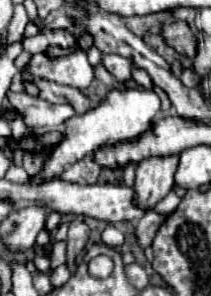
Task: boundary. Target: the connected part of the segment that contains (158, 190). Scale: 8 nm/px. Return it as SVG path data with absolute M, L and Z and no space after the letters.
M168 155L168 157L146 157L138 163L134 191L138 193L138 201L142 201L146 209L154 207L172 189L178 161L180 155Z

